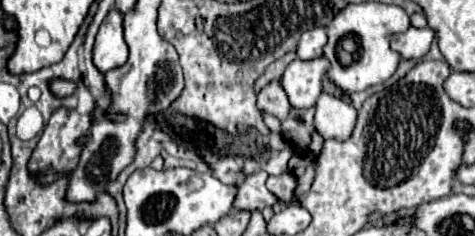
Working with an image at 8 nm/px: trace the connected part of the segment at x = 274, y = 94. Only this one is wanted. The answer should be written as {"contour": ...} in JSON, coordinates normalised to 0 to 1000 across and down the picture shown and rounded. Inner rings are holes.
{"contour":[[[585,339],[568,347],[564,364],[556,364],[547,381],[539,449],[543,449],[547,483],[568,483],[568,492],[581,492],[585,508],[606,500],[606,475],[611,475],[611,441],[606,441],[602,390],[594,381]]]}

